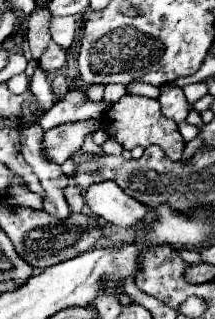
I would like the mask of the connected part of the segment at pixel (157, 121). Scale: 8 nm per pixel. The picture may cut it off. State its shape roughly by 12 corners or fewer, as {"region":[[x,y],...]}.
{"region":[[125,94],[103,130],[125,150],[157,144],[171,160],[185,148],[159,100]]}

